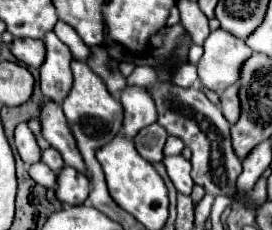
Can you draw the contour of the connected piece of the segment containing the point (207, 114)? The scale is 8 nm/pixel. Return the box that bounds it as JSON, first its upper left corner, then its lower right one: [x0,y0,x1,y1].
[133,70,241,196]

